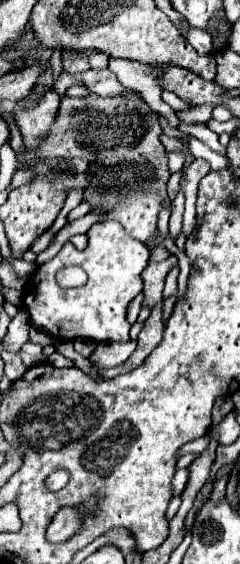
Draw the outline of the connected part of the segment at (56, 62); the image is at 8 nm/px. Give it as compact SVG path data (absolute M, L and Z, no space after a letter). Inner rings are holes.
M55 48L52 52L51 58L50 58L50 65L53 71L54 75L54 81L58 80L60 73L63 70L62 65L62 49L61 48Z

